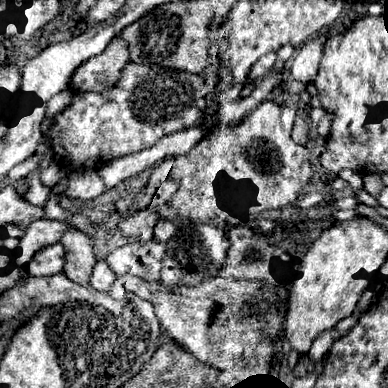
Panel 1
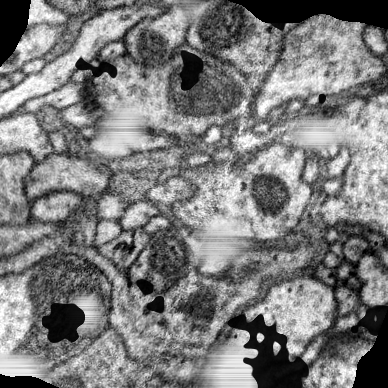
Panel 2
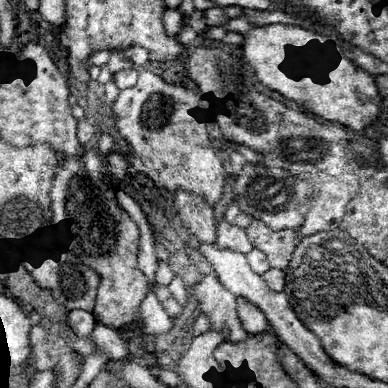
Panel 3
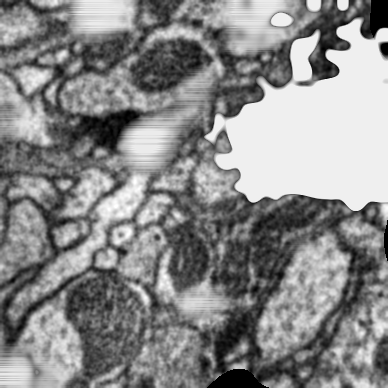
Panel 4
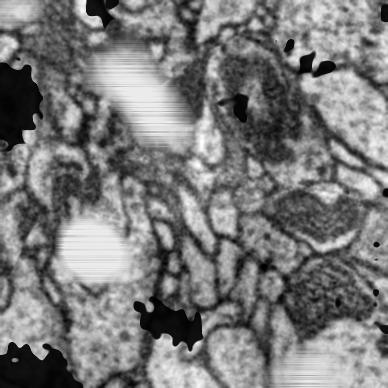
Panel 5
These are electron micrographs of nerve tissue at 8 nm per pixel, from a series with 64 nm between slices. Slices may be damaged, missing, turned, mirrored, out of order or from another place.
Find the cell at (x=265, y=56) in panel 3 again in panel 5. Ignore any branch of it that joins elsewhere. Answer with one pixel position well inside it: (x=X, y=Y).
(x=355, y=110)

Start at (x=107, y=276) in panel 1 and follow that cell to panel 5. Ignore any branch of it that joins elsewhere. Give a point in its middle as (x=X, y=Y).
(x=230, y=254)

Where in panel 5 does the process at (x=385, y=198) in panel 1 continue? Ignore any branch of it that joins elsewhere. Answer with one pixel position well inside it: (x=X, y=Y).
(x=234, y=6)

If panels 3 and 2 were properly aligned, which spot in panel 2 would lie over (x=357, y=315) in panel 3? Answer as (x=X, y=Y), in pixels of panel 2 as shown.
(x=27, y=320)

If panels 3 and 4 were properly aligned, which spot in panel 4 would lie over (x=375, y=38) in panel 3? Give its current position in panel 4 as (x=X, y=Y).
(x=343, y=348)

